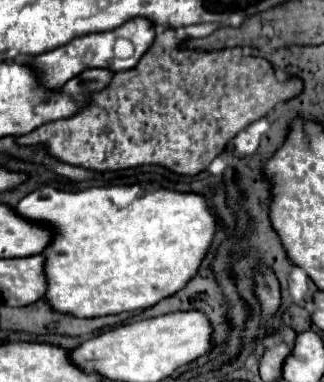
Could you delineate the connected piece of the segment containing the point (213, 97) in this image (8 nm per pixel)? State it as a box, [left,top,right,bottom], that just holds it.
[17,28,303,176]

